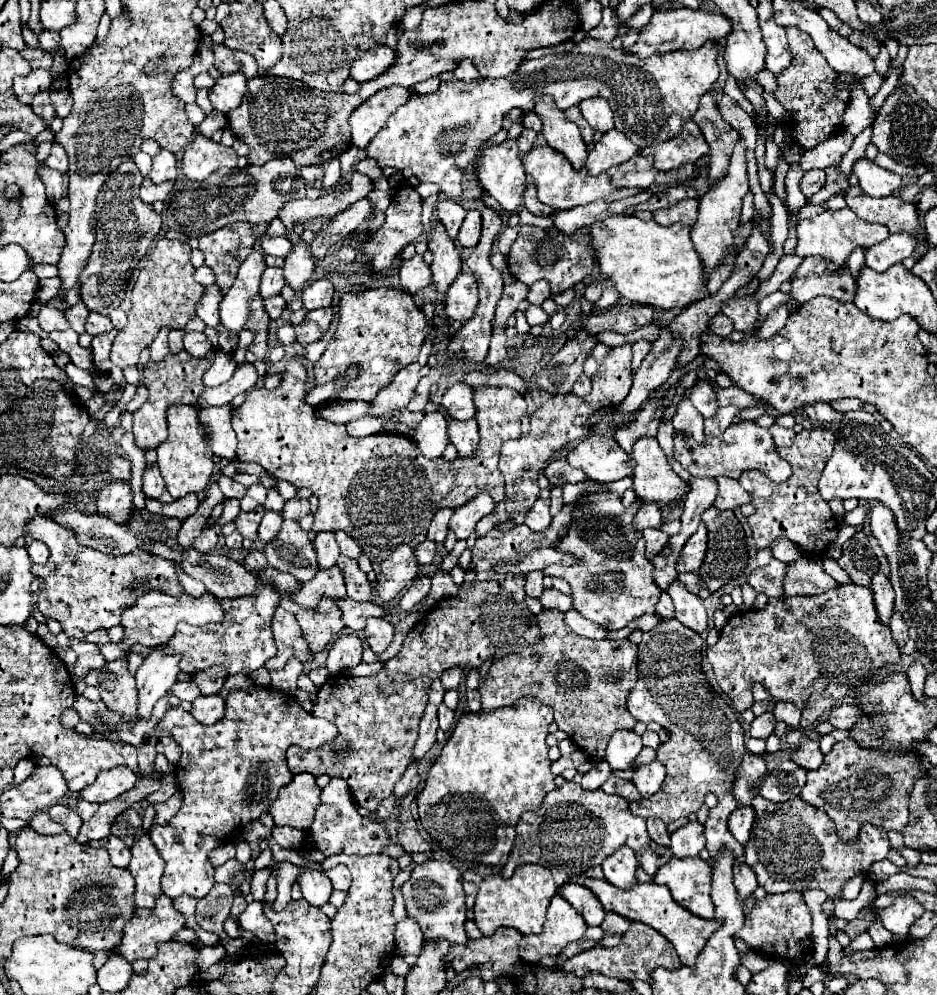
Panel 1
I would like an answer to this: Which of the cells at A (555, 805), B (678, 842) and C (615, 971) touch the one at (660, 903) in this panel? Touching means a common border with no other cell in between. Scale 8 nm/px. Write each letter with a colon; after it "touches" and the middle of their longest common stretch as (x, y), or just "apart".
A: touches (574, 875)
B: apart
C: touches (663, 936)

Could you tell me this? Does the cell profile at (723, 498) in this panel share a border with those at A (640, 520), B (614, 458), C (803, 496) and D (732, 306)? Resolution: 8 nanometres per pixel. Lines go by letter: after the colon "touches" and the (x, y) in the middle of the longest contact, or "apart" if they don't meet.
A: apart
B: apart
C: touches (745, 490)
D: apart

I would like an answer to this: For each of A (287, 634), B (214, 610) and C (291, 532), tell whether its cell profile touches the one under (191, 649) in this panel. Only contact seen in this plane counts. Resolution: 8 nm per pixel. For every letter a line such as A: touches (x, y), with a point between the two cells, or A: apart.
A: touches (273, 638)
B: touches (199, 624)
C: touches (266, 558)

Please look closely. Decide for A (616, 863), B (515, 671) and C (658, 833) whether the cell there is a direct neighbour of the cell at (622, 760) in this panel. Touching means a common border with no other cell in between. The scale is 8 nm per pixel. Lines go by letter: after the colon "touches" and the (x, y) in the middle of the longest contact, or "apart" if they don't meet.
A: apart
B: touches (610, 738)
C: apart

